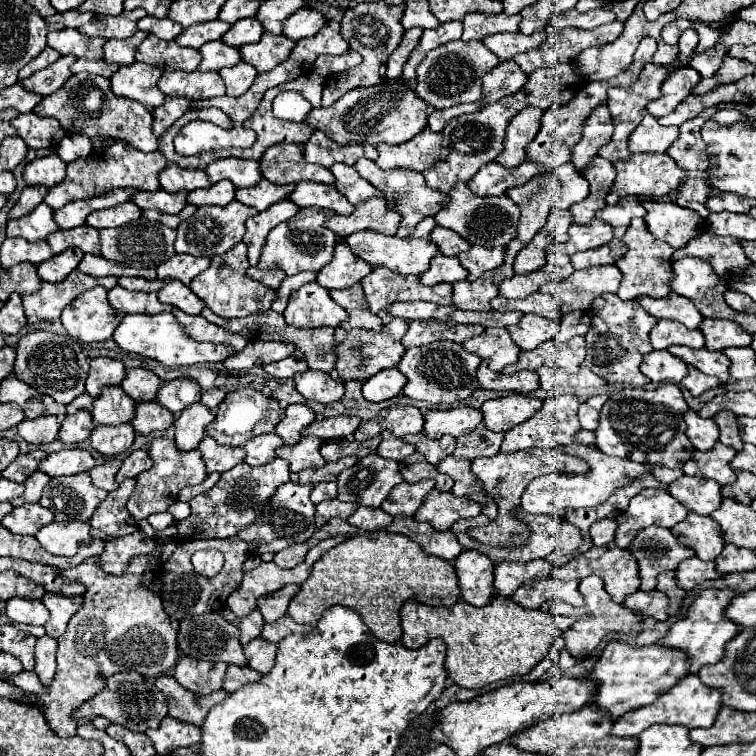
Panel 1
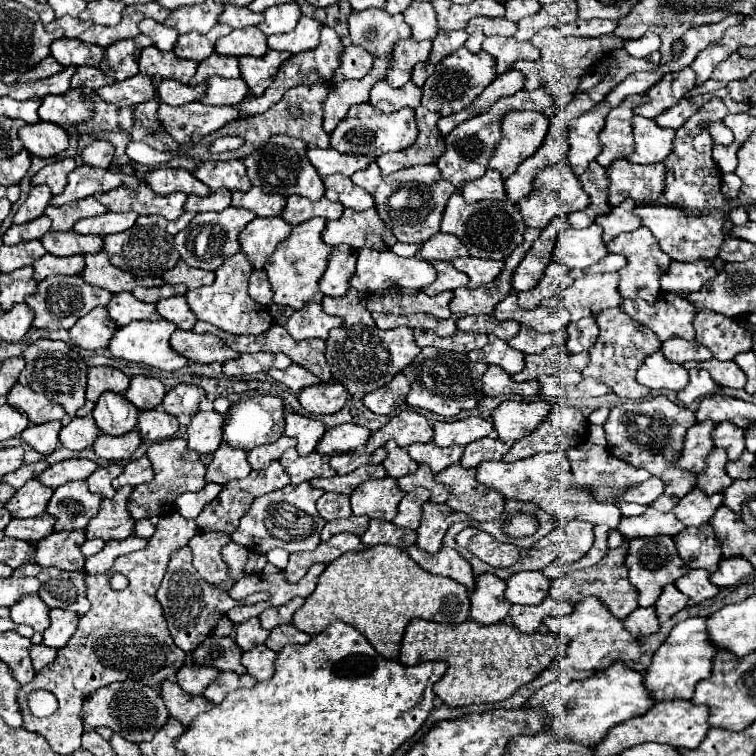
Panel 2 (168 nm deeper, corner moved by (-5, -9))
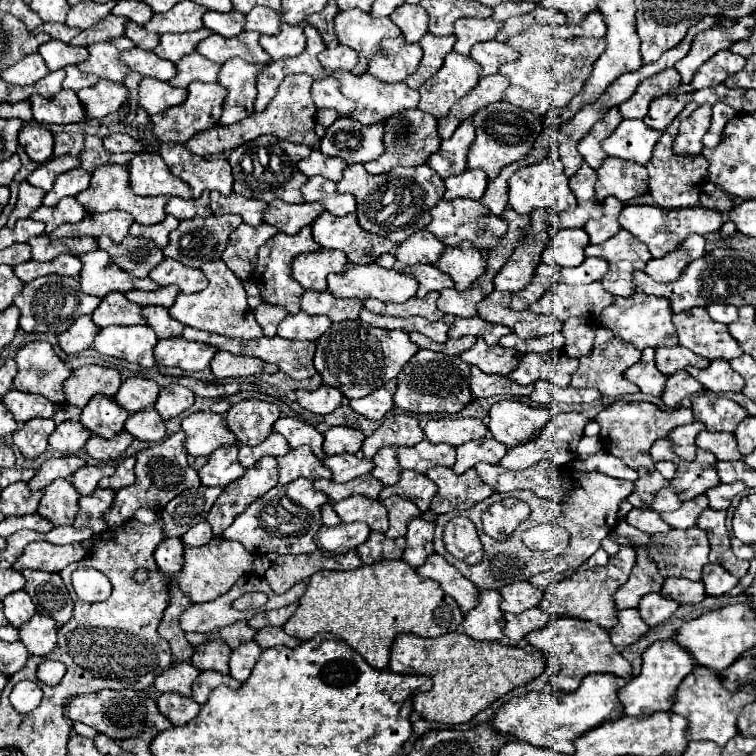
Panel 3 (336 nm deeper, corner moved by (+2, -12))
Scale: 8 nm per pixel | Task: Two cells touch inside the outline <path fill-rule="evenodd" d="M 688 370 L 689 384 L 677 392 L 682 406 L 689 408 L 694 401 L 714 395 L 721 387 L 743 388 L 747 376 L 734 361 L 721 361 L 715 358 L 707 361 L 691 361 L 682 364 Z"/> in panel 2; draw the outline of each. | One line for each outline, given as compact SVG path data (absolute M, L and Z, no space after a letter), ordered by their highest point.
M712 358L703 362L685 362L682 364L682 367L686 370L706 370L706 372L710 373L711 378L713 378L713 381L715 381L719 388L743 388L747 381L747 376L745 376L743 370L732 360L721 361Z
M691 369L688 370L688 374L689 384L685 386L685 389L677 392L682 406L689 408L694 401L702 400L702 398L714 395L716 391L719 391L719 386L706 370Z

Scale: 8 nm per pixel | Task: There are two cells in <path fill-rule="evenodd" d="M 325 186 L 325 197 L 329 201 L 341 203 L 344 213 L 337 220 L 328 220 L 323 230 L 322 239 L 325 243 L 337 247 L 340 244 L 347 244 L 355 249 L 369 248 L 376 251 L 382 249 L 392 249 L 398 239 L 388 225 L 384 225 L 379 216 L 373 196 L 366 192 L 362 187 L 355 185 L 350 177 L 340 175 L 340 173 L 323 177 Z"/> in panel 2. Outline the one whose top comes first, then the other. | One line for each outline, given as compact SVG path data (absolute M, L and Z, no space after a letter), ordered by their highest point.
M340 173L323 177L325 197L329 201L341 203L344 208L365 211L376 207L373 196L362 187L355 185L350 177Z
M376 207L365 211L344 208L340 219L327 221L322 239L333 247L347 244L358 250L369 248L376 251L392 249L398 243L393 231L384 225Z

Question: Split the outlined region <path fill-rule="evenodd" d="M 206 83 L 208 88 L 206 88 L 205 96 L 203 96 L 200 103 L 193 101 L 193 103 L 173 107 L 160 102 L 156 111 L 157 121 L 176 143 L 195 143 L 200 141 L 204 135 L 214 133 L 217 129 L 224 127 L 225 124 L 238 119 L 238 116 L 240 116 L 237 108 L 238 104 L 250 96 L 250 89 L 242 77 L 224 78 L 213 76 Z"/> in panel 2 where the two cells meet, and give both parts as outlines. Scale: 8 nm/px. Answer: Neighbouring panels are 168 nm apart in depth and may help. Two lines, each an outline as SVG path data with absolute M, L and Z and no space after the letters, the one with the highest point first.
M213 76L206 81L205 96L200 104L213 106L238 106L241 101L250 96L250 89L242 77L224 78Z
M195 101L177 107L160 102L156 111L159 125L176 141L195 143L204 135L217 131L232 120L238 119L240 112L236 106L213 106Z

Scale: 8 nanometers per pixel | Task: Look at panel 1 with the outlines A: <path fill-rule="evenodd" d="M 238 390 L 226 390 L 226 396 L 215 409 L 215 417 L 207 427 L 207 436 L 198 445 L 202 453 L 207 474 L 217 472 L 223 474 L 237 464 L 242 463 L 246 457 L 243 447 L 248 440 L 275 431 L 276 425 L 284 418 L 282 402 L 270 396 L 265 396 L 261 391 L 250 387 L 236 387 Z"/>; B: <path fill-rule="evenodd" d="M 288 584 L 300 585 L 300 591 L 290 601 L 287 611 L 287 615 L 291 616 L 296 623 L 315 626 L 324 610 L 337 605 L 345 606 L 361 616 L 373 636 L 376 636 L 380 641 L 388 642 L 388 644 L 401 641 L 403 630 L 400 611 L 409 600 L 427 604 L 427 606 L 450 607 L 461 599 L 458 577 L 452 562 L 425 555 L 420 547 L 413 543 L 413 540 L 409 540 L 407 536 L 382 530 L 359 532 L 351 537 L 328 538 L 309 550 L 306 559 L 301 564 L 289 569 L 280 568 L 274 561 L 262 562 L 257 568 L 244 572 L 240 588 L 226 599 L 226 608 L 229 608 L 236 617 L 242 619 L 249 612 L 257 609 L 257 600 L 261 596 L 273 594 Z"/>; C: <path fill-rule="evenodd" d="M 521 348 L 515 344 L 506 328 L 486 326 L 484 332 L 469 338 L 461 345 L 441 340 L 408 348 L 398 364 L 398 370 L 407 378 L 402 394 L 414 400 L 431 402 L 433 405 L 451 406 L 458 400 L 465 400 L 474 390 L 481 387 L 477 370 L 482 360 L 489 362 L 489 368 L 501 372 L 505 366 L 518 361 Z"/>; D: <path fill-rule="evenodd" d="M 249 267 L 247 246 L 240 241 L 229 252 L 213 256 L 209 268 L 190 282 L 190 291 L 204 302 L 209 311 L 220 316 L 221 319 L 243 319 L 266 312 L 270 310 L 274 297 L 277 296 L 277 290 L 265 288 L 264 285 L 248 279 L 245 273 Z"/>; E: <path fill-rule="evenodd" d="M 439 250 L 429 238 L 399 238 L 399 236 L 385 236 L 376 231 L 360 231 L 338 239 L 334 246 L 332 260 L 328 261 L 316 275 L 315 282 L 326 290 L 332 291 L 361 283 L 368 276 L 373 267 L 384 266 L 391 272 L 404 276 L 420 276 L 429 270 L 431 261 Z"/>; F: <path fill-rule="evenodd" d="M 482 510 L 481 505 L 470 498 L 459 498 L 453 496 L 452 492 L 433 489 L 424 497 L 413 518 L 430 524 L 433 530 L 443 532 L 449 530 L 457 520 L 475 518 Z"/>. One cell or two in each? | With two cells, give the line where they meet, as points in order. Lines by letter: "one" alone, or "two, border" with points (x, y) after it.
A: two, border (207, 435), (213, 437), (220, 444), (242, 447)
B: two, border (347, 538), (328, 549), (313, 564), (311, 572), (300, 585)
C: two, border (460, 345), (468, 351), (477, 354), (482, 359)
D: one
E: two, border (345, 239), (344, 241), (356, 255), (373, 266)
F: one

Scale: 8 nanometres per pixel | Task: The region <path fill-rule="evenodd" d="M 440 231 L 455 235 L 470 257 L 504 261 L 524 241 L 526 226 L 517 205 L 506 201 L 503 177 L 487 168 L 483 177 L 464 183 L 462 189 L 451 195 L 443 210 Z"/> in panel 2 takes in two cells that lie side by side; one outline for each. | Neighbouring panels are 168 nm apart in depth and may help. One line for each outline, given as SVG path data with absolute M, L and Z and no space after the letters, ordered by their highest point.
M487 168L483 177L464 183L460 192L468 203L483 200L506 201L503 177L494 169Z
M457 190L443 210L440 231L455 235L465 245L470 257L504 261L524 241L526 226L516 204L503 200L468 203Z

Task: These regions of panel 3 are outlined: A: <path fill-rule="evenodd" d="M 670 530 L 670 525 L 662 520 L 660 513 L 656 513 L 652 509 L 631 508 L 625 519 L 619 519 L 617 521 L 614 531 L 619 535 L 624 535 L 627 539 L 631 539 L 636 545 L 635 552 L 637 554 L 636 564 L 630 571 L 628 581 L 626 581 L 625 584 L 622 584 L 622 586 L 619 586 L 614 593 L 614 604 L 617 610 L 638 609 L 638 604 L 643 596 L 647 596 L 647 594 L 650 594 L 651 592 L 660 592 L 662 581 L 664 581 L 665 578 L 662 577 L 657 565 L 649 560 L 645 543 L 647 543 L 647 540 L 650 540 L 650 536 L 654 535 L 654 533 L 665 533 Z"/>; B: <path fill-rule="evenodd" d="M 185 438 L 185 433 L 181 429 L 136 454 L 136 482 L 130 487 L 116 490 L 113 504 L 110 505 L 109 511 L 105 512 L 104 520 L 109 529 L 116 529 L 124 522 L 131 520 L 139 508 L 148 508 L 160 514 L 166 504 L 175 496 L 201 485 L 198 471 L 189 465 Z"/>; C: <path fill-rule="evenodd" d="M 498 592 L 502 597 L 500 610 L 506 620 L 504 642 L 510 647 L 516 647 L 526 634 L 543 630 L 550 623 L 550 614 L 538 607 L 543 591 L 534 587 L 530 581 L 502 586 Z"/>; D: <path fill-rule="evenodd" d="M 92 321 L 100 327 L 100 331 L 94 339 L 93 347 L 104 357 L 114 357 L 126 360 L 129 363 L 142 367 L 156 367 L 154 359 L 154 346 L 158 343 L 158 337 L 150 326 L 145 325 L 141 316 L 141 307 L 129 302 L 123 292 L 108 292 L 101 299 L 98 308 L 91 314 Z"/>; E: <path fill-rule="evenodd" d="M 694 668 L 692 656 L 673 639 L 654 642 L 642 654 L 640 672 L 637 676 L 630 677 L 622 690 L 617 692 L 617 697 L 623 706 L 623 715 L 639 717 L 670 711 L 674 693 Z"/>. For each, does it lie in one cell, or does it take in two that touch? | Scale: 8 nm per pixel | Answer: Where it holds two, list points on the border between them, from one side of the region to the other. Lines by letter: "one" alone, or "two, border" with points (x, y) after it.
A: two, border (625, 519), (634, 527), (651, 534)
B: one
C: two, border (537, 607), (530, 607), (518, 613), (504, 613)
D: two, border (144, 325), (115, 324), (100, 328)
E: one

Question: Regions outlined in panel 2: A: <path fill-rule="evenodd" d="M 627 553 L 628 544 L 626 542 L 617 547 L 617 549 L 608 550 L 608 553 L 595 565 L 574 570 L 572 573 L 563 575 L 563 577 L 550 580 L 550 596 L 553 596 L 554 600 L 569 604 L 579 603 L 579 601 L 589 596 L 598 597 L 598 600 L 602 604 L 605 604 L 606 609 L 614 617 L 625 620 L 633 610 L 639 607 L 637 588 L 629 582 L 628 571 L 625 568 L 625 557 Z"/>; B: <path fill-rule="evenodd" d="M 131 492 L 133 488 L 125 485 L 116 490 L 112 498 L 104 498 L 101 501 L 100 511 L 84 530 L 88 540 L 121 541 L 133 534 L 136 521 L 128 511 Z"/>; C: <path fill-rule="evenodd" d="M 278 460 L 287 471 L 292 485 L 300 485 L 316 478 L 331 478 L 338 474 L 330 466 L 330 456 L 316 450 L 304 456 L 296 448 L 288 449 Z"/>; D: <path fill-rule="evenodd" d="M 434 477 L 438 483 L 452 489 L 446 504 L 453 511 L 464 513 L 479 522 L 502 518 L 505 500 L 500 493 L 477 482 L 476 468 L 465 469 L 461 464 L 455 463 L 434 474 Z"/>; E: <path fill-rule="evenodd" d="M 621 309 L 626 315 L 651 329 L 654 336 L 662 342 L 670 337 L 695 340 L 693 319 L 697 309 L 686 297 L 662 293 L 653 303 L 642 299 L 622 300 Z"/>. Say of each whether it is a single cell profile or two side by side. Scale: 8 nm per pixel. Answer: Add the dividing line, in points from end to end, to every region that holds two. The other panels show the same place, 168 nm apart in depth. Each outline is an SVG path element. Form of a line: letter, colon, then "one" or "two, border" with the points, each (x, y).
A: one
B: one
C: one
D: one
E: one

